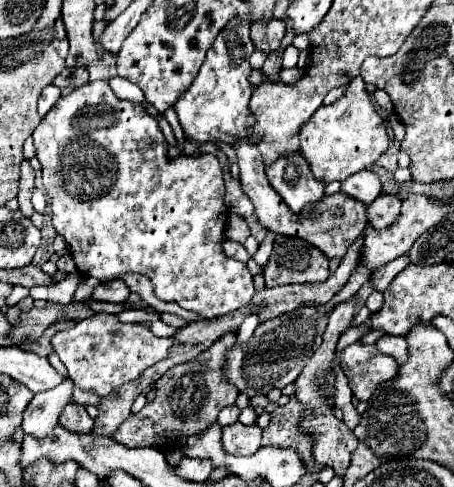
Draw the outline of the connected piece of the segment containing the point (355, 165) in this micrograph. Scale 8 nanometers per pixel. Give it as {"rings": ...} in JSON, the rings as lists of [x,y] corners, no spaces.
{"rings":[[[357,76],[345,90],[345,94],[331,106],[321,106],[313,118],[301,128],[301,156],[309,162],[317,180],[329,184],[333,180],[345,180],[347,176],[369,168],[389,146],[389,136],[383,118],[377,114],[371,102],[365,82]]]}

